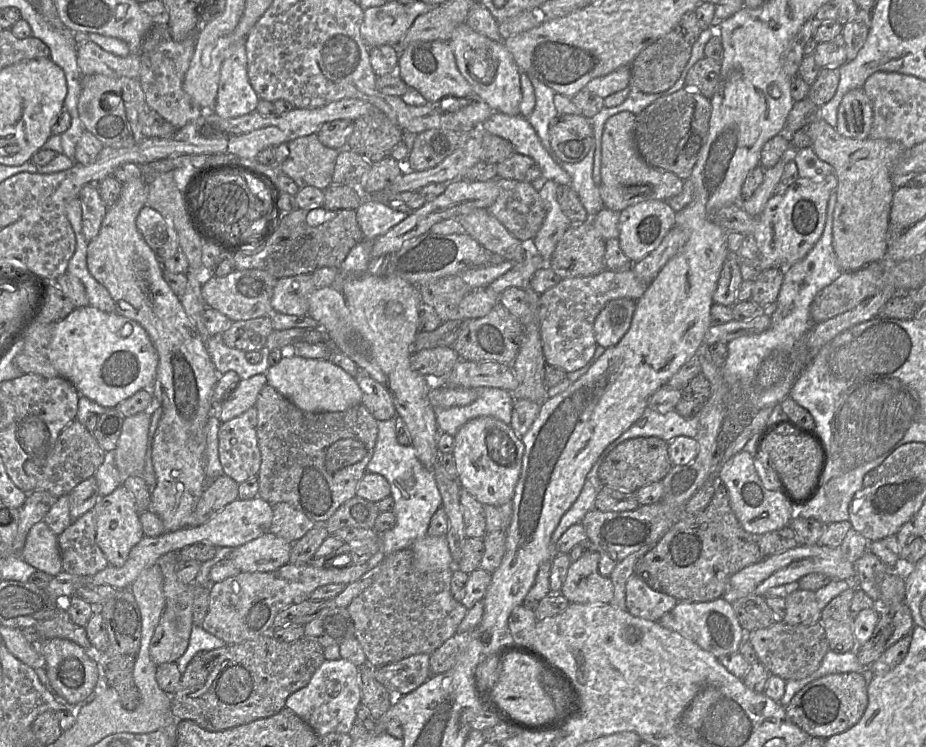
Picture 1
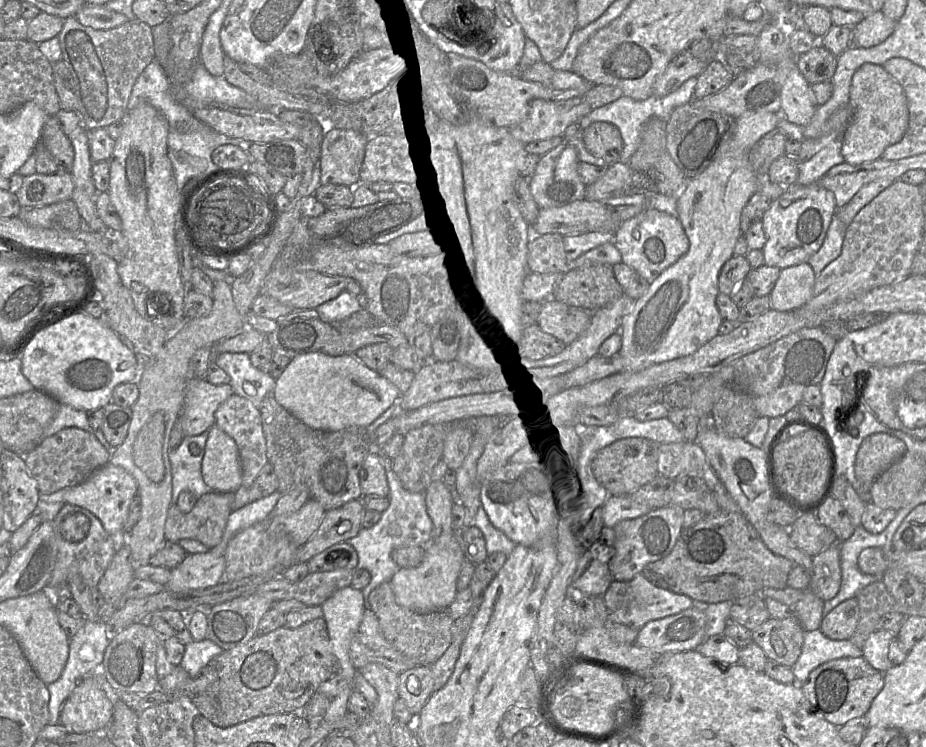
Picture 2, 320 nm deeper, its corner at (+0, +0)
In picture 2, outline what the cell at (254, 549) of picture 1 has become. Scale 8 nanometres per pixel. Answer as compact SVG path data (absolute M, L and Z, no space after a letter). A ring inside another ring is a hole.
M211 551L188 555L184 562L171 570L171 577L165 586L173 594L184 594L218 585L224 579L225 557L214 555Z

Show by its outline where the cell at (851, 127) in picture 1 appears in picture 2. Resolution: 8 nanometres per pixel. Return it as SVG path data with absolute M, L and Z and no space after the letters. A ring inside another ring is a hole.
M865 63L854 73L849 105L852 117L844 134L841 154L850 165L860 165L880 158L885 149L899 142L907 130L909 110L905 92L882 65Z

